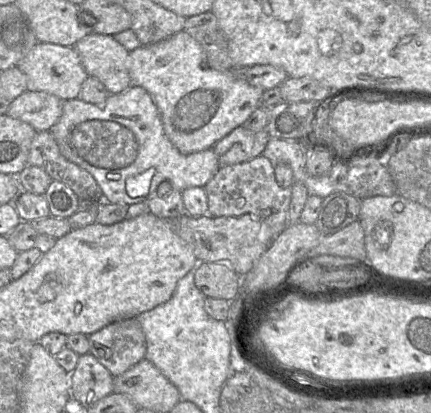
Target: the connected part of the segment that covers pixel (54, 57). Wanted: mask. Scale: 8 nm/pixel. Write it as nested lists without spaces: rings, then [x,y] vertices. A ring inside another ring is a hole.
[[[38,42],[17,64],[27,77],[28,91],[44,91],[62,100],[79,97],[84,80],[88,77],[80,56],[74,47]]]

